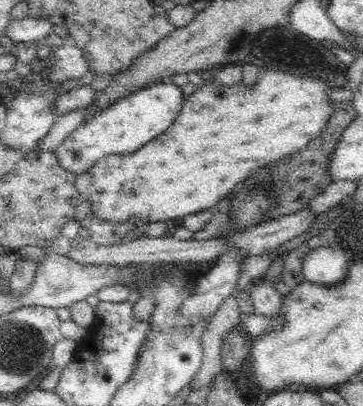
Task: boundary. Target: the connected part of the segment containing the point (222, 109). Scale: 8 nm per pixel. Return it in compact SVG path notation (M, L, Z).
M262 70L258 74L258 80L254 86L244 86L244 84L234 84L234 86L217 83L214 80L206 80L203 82L196 91L191 95L186 96L183 100L182 108L176 117L176 120L169 126L168 129L160 134L157 138L148 142L145 146L142 146L141 150L136 150L131 154L110 154L105 158L98 160L95 166L92 166L89 170L86 170L83 174L76 175L75 188L78 193L83 196L83 201L88 200L92 203L92 212L90 215L96 216L99 220L110 222L111 224L120 224L120 222L140 222L142 220L145 224L154 223L158 221L164 221L169 223L180 223L182 218L189 214L194 214L207 209L213 209L218 202L222 201L224 196L230 194L230 190L234 190L240 182L244 182L254 170L274 162L274 160L280 160L280 158L286 158L286 154L296 154L300 150L304 150L312 138L317 138L322 130L325 129L328 120L330 120L330 114L332 114L331 100L328 99L326 91L330 90L330 84L324 83L324 81L318 81L314 78L300 78L300 76L294 76L294 74L288 74L288 72L278 72L278 70Z

